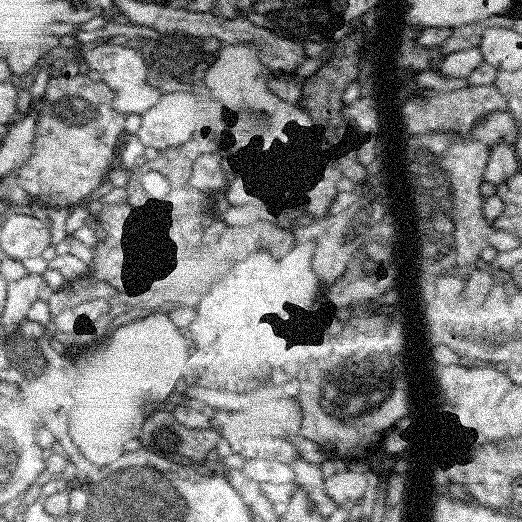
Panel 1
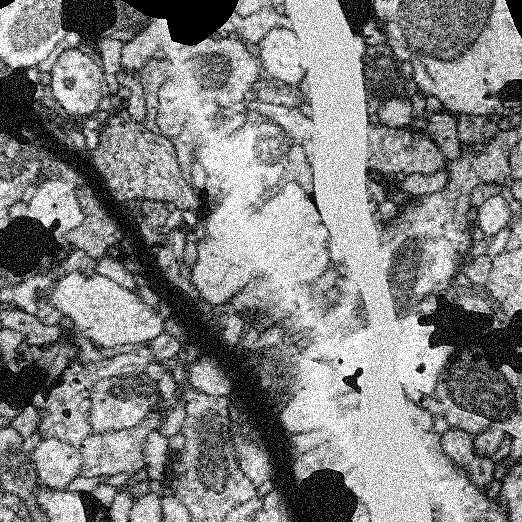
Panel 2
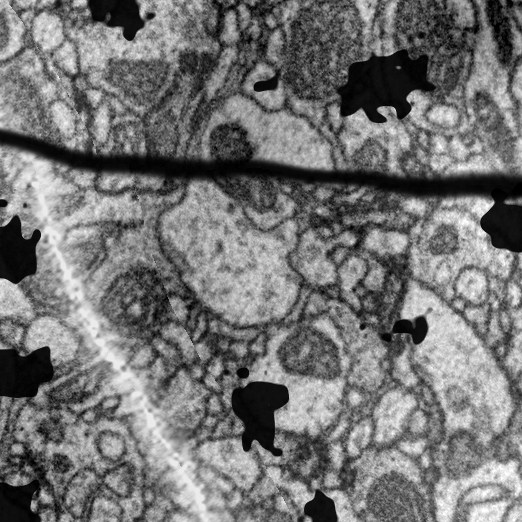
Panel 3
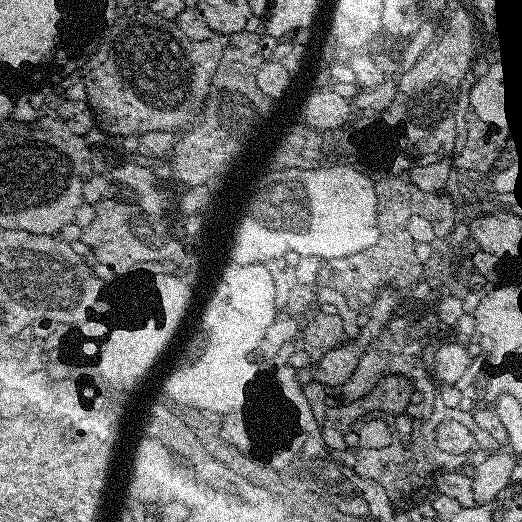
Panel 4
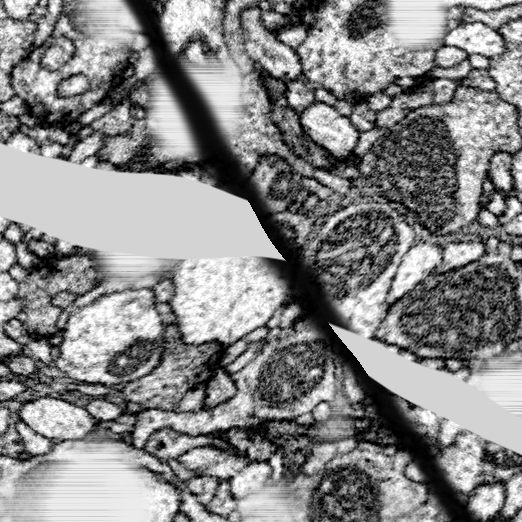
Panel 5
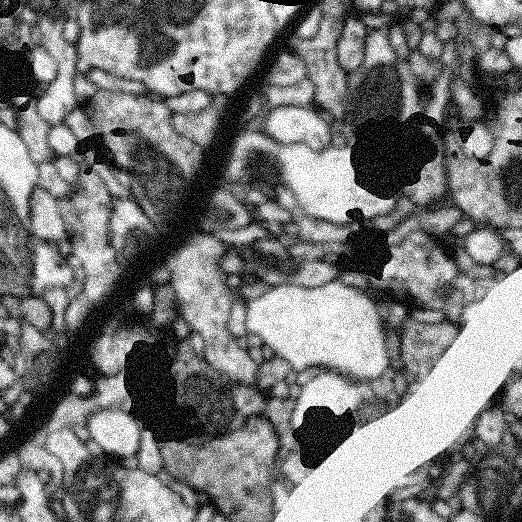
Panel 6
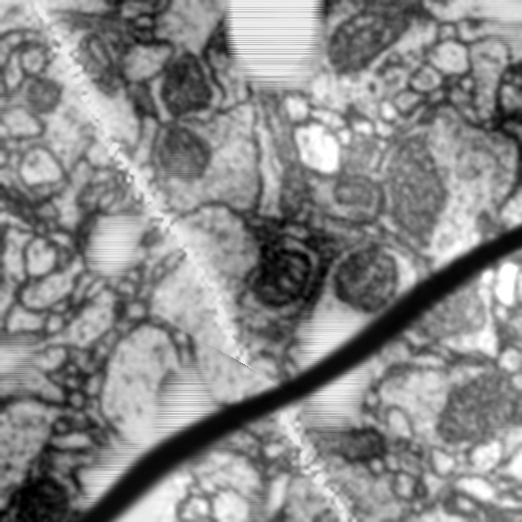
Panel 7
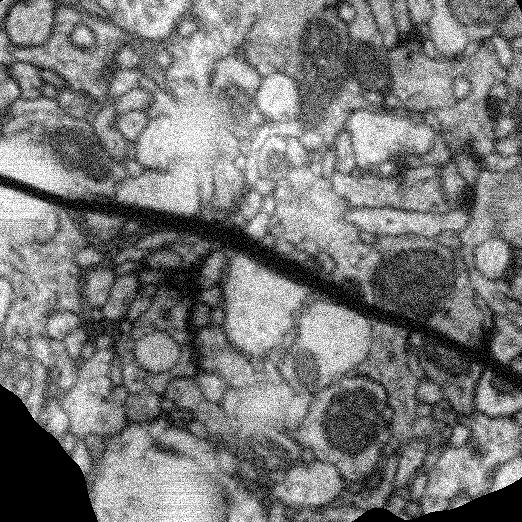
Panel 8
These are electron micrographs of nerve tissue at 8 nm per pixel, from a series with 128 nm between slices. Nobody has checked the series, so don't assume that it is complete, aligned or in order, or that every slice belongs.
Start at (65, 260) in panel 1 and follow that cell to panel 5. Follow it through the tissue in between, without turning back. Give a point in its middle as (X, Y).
(87, 147)

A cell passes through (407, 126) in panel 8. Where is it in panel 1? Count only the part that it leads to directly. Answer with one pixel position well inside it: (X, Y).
(268, 127)

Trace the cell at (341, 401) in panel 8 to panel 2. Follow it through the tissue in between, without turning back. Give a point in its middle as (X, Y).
(221, 68)

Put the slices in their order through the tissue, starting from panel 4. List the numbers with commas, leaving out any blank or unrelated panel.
4, 3, 7, 5, 1, 2, 6, 8

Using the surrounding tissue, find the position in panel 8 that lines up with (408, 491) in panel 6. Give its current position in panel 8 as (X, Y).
(325, 395)

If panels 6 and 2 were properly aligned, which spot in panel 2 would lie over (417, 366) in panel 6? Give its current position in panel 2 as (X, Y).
(384, 153)

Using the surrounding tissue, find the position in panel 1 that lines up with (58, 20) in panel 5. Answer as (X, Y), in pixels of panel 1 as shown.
(38, 111)

